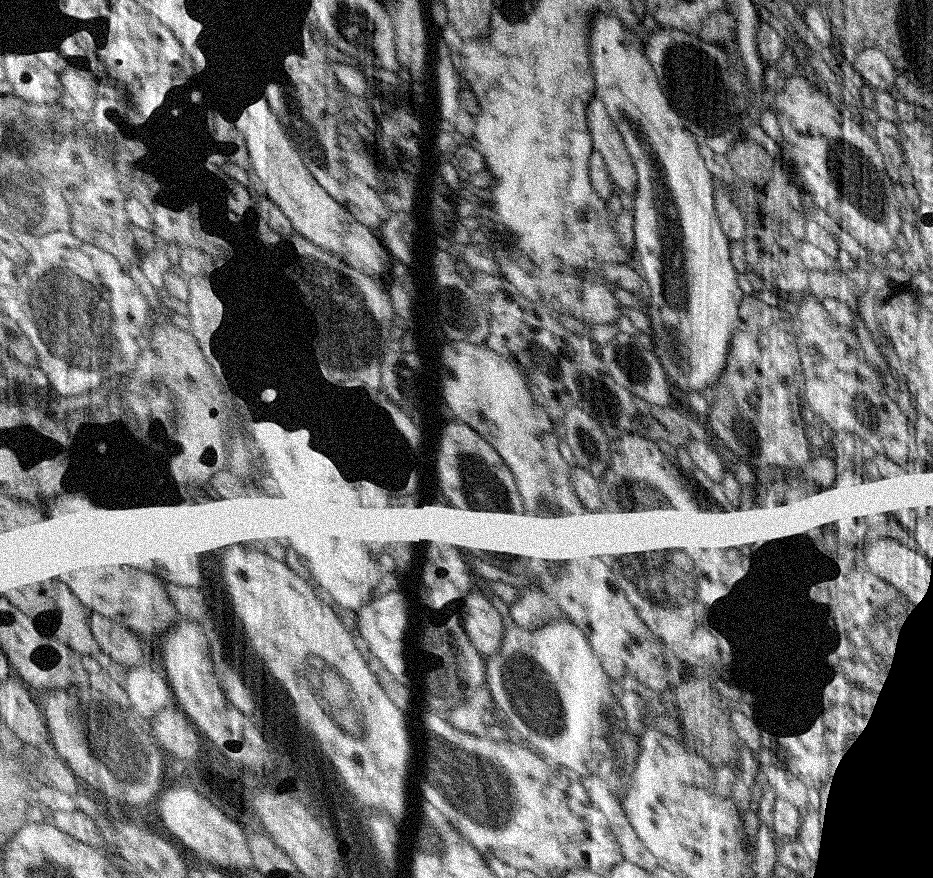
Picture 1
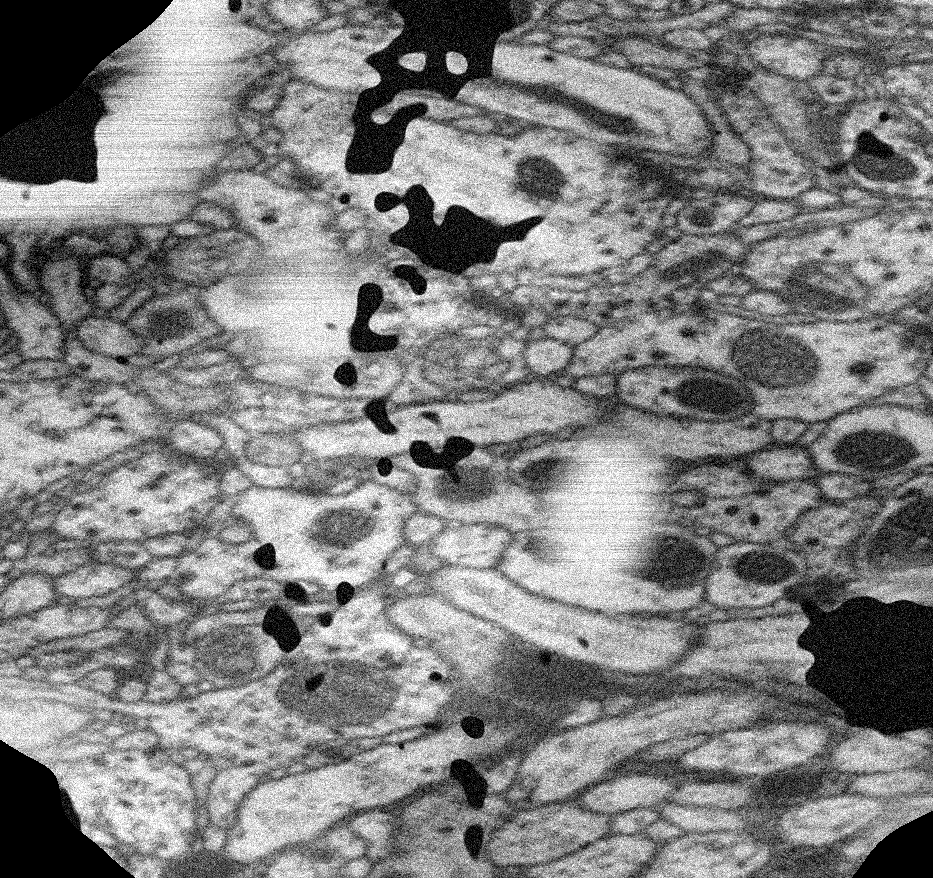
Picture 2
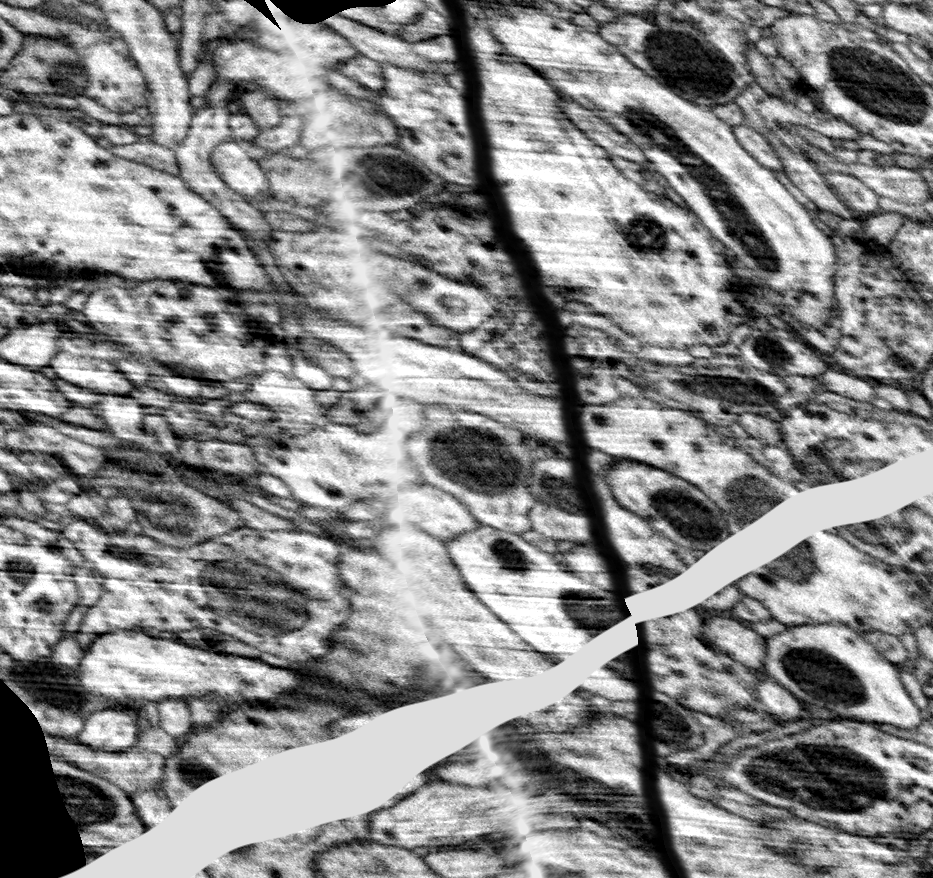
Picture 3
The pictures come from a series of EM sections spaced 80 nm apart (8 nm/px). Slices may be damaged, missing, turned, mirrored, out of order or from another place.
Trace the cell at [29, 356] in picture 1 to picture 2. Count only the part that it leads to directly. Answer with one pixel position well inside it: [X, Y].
[339, 751]

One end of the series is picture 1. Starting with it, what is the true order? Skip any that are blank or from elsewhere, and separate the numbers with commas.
1, 3, 2

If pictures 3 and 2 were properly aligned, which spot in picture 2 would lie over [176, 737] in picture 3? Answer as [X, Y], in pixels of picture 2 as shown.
[354, 855]

